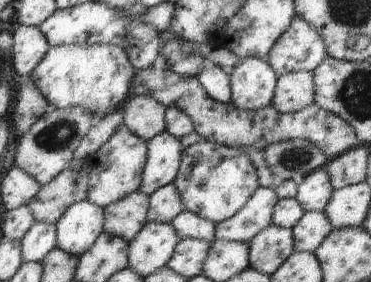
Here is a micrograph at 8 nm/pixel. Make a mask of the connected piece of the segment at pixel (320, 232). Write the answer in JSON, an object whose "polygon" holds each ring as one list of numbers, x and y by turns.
{"polygon":[[305,211,294,225,294,250,313,253,322,241,333,231,329,216,324,211]]}

